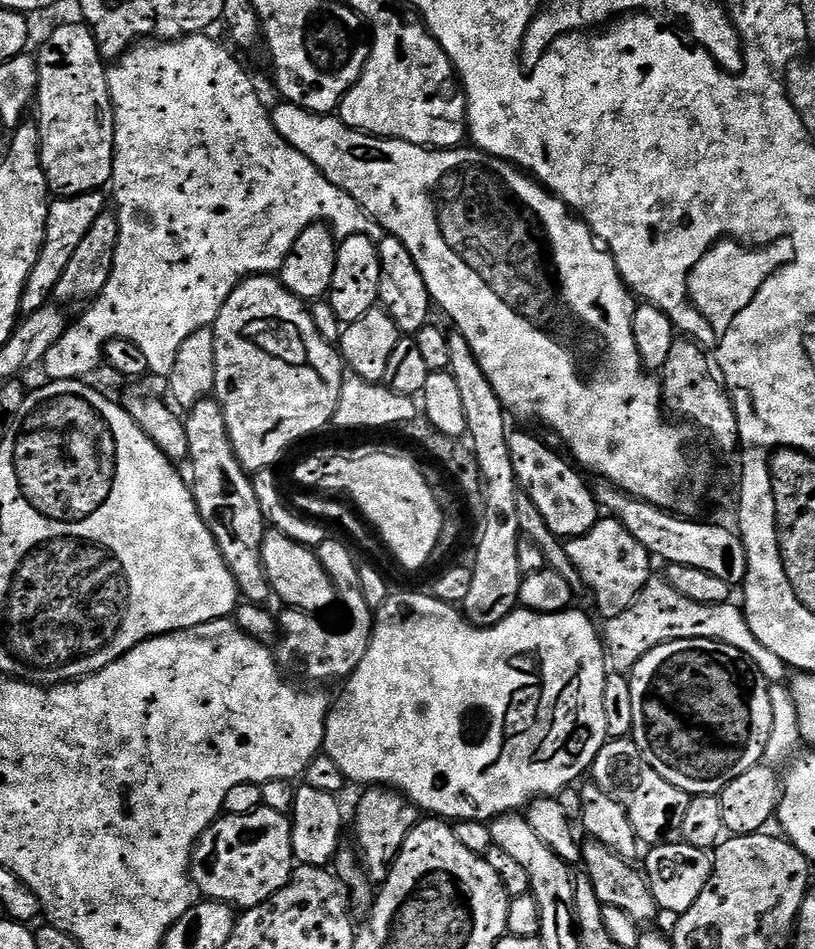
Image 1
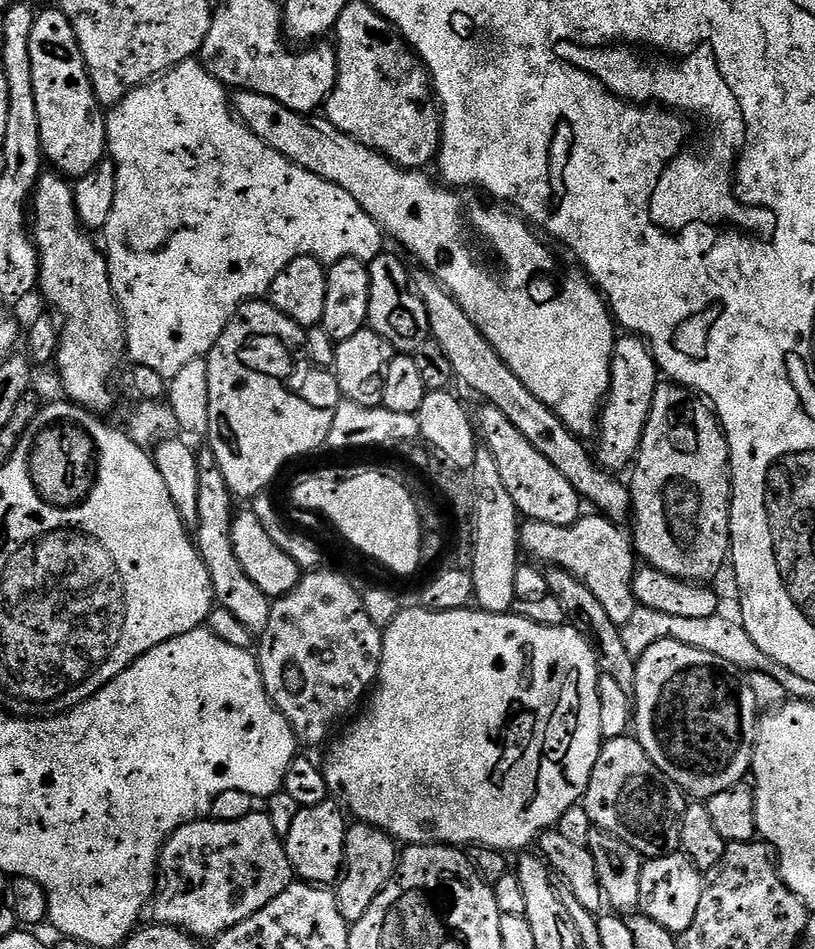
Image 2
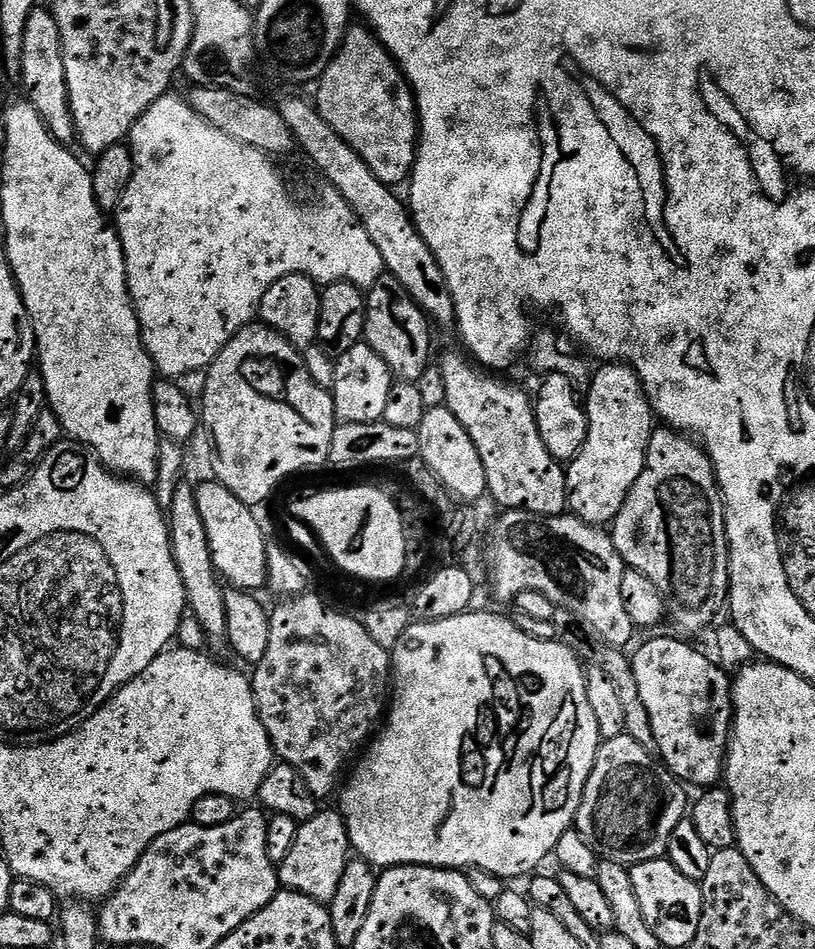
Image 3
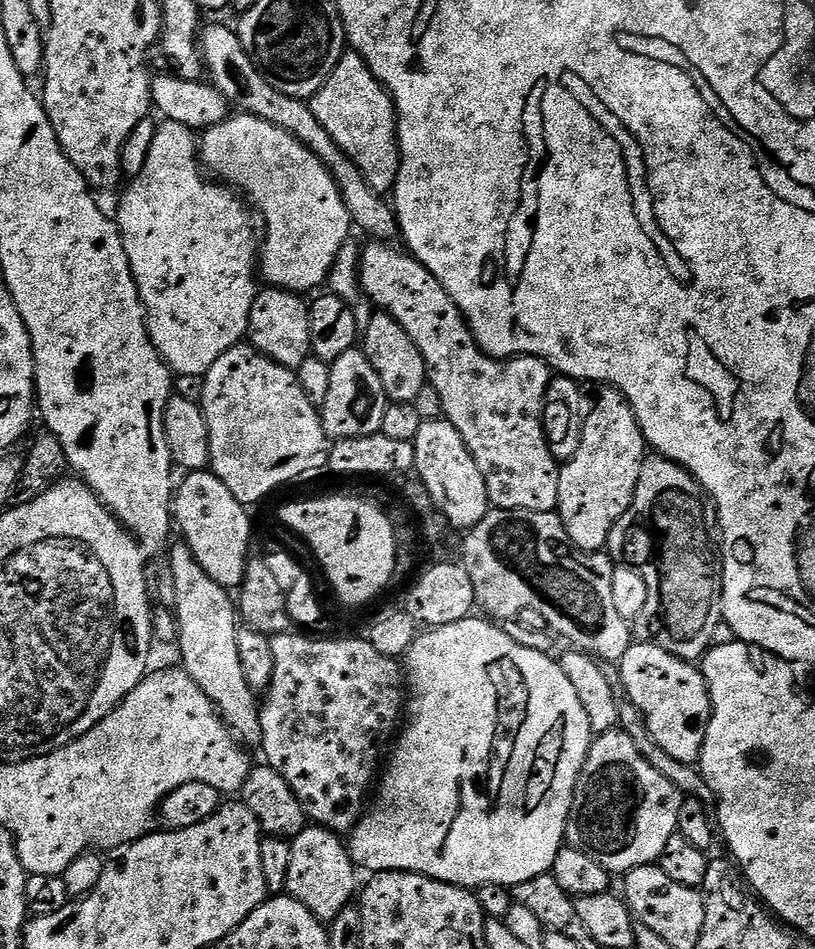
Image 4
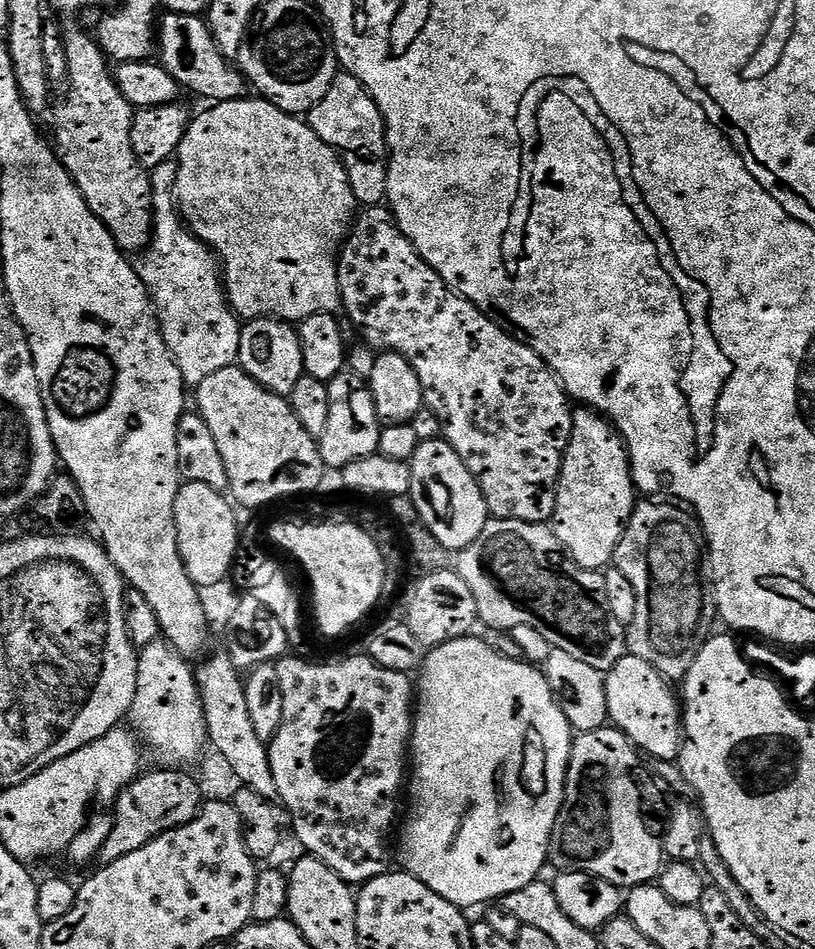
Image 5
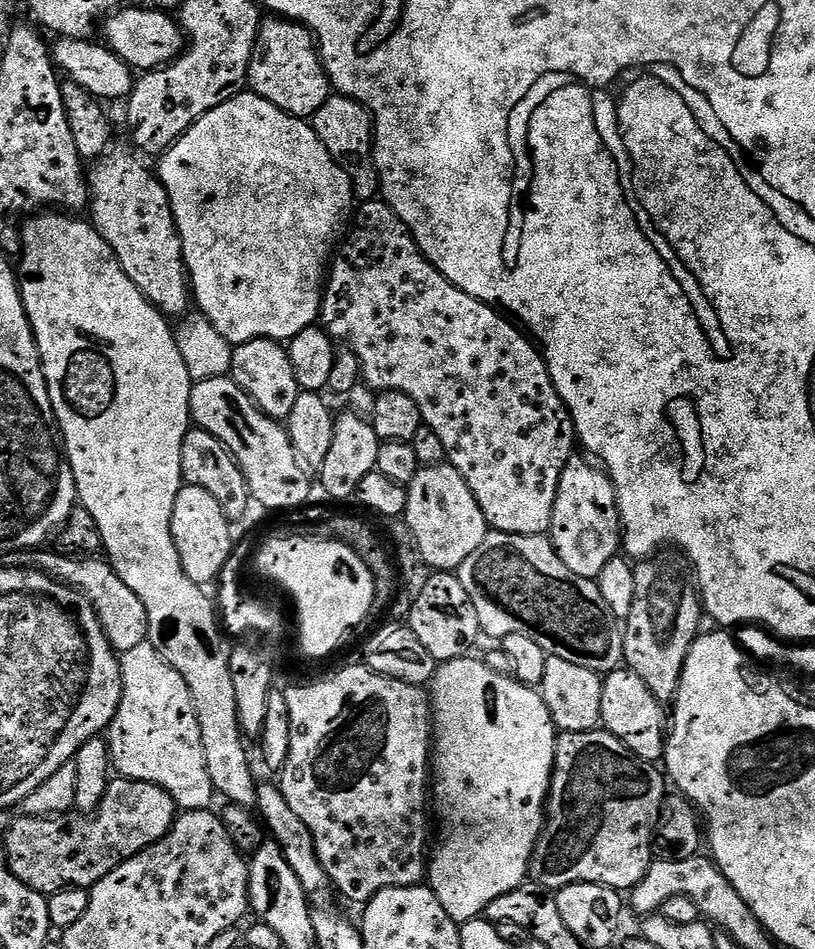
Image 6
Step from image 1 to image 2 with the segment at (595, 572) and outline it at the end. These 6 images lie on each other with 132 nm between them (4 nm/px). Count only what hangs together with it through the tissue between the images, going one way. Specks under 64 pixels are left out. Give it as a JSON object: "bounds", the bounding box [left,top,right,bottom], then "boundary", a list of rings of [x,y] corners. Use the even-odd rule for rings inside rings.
{"bounds":[520,515,638,625],"boundary":[[[581,515],[570,526],[554,526],[550,522],[525,519],[520,525],[520,547],[527,555],[529,552],[534,559],[541,560],[541,565],[561,568],[574,574],[574,578],[578,578],[578,582],[582,582],[582,586],[588,587],[594,593],[594,598],[598,598],[598,603],[606,609],[606,614],[610,614],[610,622],[622,625],[630,622],[630,617],[638,606],[632,585],[638,557],[629,533],[625,529],[623,532],[619,523],[609,520],[607,516],[591,515]]]}

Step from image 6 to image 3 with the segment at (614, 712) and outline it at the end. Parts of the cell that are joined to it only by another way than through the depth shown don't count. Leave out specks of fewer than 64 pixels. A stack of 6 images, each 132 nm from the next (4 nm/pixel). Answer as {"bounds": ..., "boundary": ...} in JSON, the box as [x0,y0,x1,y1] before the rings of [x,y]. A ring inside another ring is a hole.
{"bounds":[631,636,732,786],"boundary":[[[660,636],[657,640],[646,641],[637,650],[636,656],[631,657],[638,694],[642,694],[642,702],[650,713],[650,726],[654,726],[659,759],[677,780],[688,786],[712,786],[723,777],[728,742],[732,734],[732,680],[729,673],[709,656],[703,656],[698,649],[680,640]]]}

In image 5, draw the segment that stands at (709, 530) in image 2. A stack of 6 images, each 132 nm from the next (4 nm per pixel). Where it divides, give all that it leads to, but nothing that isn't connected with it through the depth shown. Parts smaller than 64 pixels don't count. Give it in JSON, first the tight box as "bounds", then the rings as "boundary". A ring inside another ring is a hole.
{"bounds":[614,498,717,682],"boundary":[[[644,498],[637,503],[635,510],[632,512],[630,522],[626,526],[626,530],[616,547],[614,566],[618,570],[622,570],[622,574],[626,574],[626,578],[630,578],[630,586],[634,586],[634,594],[638,594],[638,611],[634,614],[634,622],[627,625],[626,628],[627,651],[631,655],[650,662],[650,666],[658,669],[665,680],[676,682],[688,673],[690,666],[694,662],[694,658],[698,654],[698,650],[708,641],[708,637],[711,636],[711,622],[717,611],[714,607],[713,597],[710,595],[709,585],[706,583],[706,541],[704,530],[700,527],[699,519],[687,507],[681,506],[679,503],[664,502],[668,504],[659,504],[656,500],[659,499]]]}

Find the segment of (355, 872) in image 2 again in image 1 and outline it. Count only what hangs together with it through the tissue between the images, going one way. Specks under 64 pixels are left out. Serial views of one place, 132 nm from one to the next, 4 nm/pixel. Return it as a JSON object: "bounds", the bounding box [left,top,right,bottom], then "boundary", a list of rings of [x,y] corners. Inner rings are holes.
{"bounds":[356,786,418,885],"boundary":[[[368,786],[363,789],[356,804],[356,848],[362,872],[373,885],[384,883],[398,858],[400,848],[406,842],[410,830],[418,822],[418,809],[399,792],[383,786]]]}

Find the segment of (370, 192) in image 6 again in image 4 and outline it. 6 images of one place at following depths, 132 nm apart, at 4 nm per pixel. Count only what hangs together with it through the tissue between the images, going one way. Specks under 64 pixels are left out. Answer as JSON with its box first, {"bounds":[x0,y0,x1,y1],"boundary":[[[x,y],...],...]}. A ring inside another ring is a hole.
{"bounds":[311,51,400,194],"boundary":[[[345,51],[330,78],[311,98],[314,117],[334,142],[357,164],[362,178],[379,194],[391,193],[400,169],[400,139],[396,136],[396,103],[358,53]]]}

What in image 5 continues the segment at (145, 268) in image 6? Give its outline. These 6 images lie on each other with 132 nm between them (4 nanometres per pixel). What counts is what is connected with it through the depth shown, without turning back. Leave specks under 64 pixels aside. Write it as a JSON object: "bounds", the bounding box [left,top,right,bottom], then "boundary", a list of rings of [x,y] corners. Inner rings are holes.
{"bounds":[56,28,152,254],"boundary":[[[72,28],[63,33],[66,46],[66,66],[68,67],[68,83],[64,104],[56,108],[56,155],[64,164],[64,169],[76,180],[78,190],[86,198],[90,210],[112,232],[116,245],[125,254],[143,253],[152,242],[152,177],[149,169],[142,167],[134,154],[134,146],[130,146],[130,130],[134,119],[132,104],[118,90],[110,61],[105,56],[99,43],[91,35]]]}

